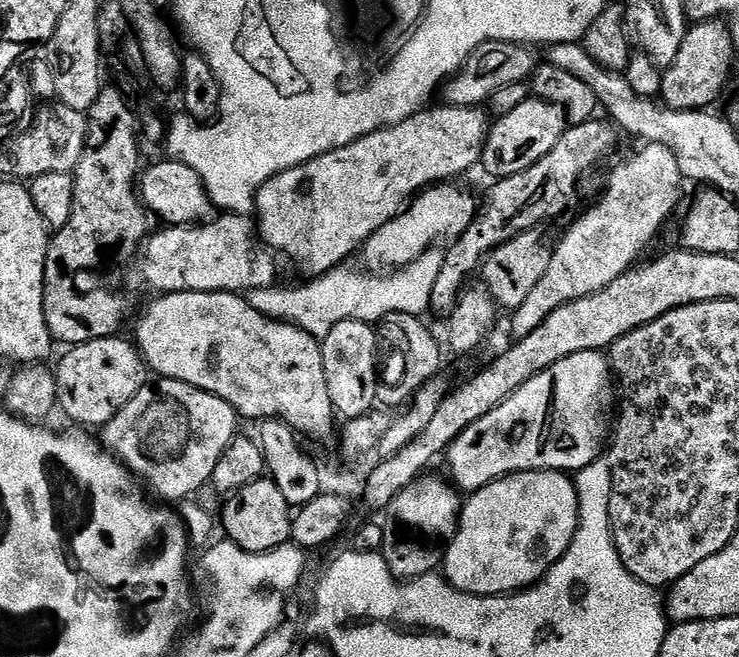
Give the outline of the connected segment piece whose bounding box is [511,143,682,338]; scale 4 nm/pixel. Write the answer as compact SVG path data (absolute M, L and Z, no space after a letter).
M645 143L643 147L613 170L604 197L585 216L578 217L569 226L568 233L554 244L542 282L538 282L538 286L530 290L530 298L511 313L513 337L529 336L558 306L610 286L614 278L629 272L645 255L643 252L680 200L682 177L674 150L664 144Z

